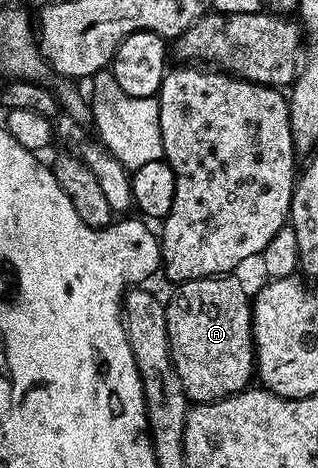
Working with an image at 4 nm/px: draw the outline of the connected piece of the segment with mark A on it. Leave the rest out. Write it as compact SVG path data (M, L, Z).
M214 276L211 278L196 278L190 282L180 283L176 287L177 290L173 294L170 302L164 303L165 315L167 316L167 336L169 337L169 347L171 348L171 356L173 357L173 367L179 376L179 380L185 389L185 397L190 403L198 402L218 402L221 398L230 398L232 394L239 393L240 390L246 389L250 385L249 381L255 378L255 355L253 353L253 304L251 294L245 291L245 286L239 279L233 278L237 276Z

